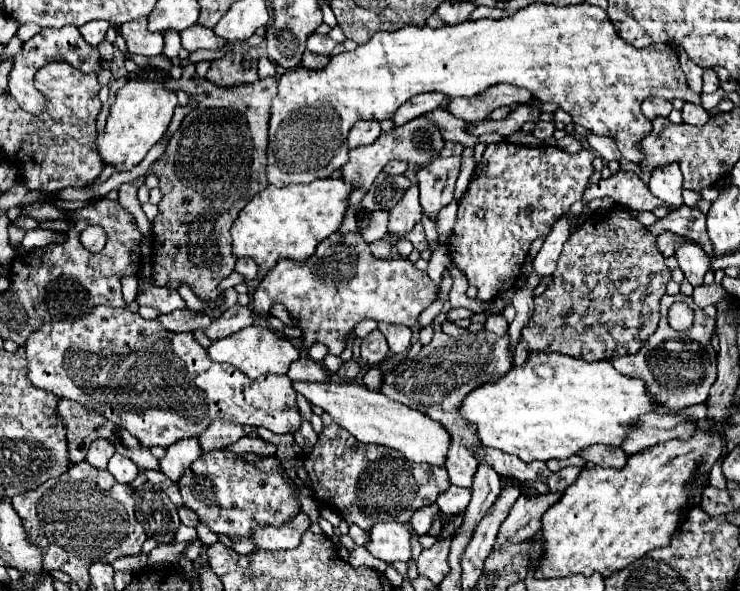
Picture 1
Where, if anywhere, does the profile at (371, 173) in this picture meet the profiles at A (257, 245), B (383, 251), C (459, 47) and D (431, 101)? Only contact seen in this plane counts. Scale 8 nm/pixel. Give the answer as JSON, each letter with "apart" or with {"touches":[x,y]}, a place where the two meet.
{"A":{"touches":[348,192]},"B":"apart","C":{"touches":[346,160]},"D":{"touches":[410,120]}}

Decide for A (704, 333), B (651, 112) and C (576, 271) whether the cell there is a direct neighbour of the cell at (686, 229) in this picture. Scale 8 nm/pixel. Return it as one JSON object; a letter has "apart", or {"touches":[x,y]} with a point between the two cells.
{"A":"apart","B":"apart","C":{"touches":[651,232]}}

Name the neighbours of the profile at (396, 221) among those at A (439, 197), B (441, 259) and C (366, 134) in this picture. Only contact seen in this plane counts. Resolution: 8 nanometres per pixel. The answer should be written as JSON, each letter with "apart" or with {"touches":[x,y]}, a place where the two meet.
{"A":{"touches":[419,198]},"B":"apart","C":"apart"}

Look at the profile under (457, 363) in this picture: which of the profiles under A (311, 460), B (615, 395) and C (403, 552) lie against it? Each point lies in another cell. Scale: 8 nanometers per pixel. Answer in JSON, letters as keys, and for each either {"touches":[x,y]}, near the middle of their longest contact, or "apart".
{"A":{"touches":[448,475]},"B":{"touches":[466,398]},"C":"apart"}

